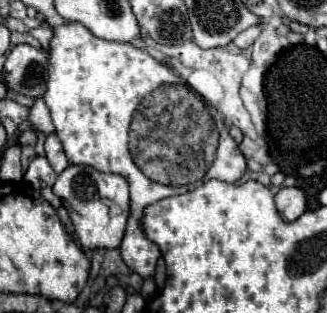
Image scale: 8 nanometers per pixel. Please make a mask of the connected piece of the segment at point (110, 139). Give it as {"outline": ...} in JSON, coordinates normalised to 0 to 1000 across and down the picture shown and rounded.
{"outline":[[[239,70],[190,77],[165,89],[153,134],[153,217],[147,281],[135,326],[153,345],[171,428],[196,466],[214,524],[263,524],[306,550],[349,550],[398,588],[398,703],[385,754],[367,780],[373,831],[398,863],[434,888],[471,875],[489,799],[453,760],[434,760],[434,677],[446,658],[538,620],[563,620],[593,594],[489,594],[453,581],[428,537],[410,524],[391,479],[391,390],[404,390],[416,339],[440,300],[459,300],[489,262],[538,262],[538,236],[502,204],[471,192],[428,153],[373,134],[330,134],[294,121],[269,89]]]}

